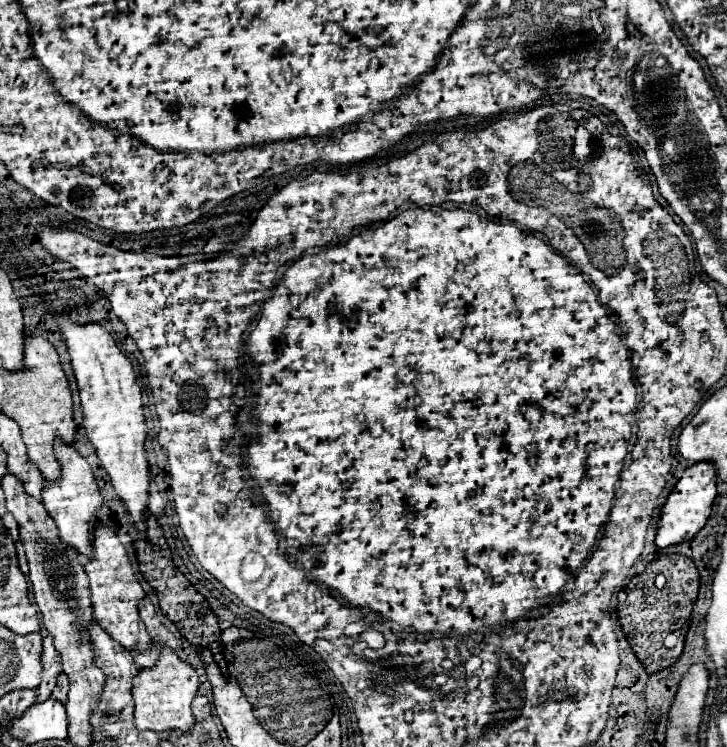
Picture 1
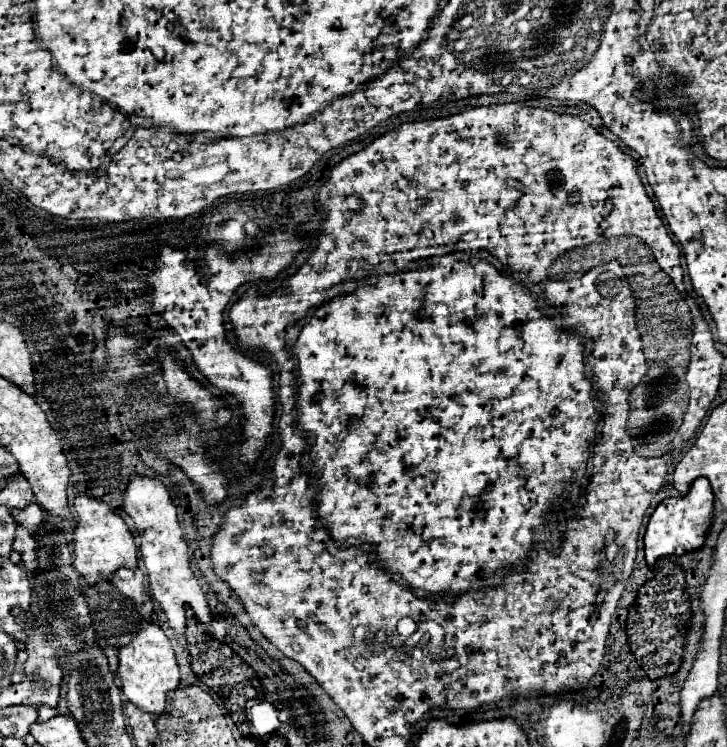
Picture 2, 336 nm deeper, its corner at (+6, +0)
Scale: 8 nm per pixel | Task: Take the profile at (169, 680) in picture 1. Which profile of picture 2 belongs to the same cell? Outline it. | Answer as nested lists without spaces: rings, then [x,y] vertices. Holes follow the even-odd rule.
[[[146,624],[128,646],[122,646],[118,650],[118,662],[120,662],[118,676],[126,698],[148,714],[160,716],[162,712],[166,712],[168,692],[178,688],[180,672],[178,672],[178,662],[172,644],[162,632],[162,628],[156,624]]]

